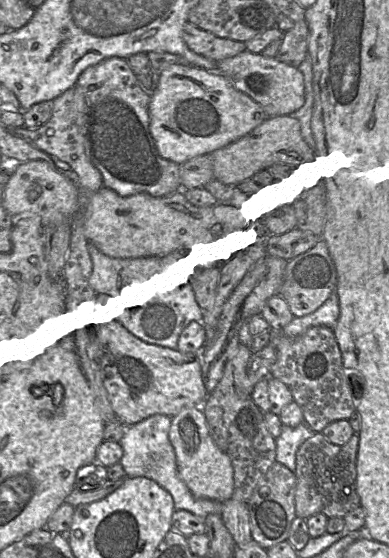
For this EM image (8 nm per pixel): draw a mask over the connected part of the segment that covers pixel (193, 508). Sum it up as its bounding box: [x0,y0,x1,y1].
[119,414,224,519]

